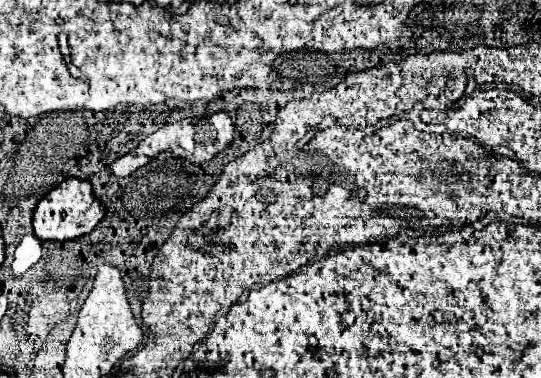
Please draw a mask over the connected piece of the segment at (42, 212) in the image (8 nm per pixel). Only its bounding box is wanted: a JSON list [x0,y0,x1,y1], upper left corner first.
[33,178,105,240]

